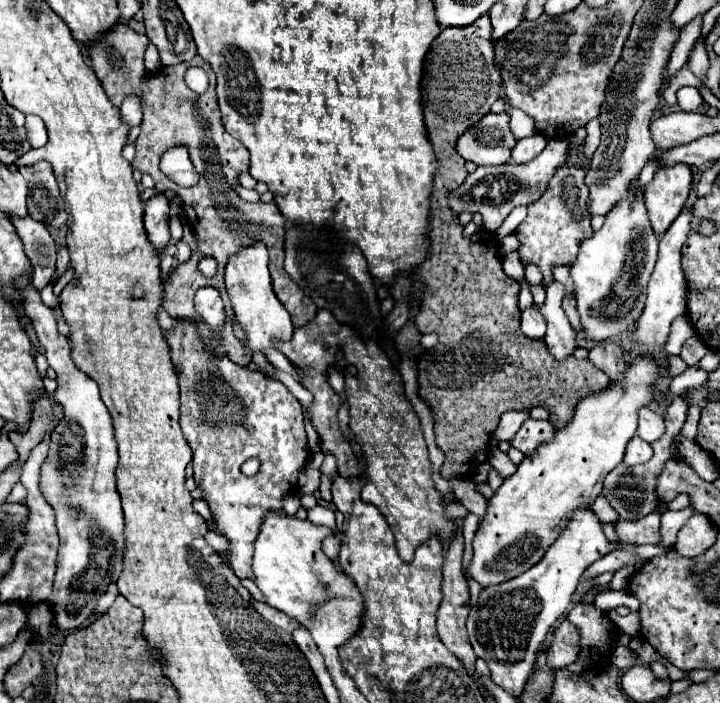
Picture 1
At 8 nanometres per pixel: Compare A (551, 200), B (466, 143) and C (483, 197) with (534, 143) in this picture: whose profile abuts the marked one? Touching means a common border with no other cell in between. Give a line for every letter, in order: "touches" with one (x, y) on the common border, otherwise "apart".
A: apart
B: touches (511, 150)
C: touches (532, 158)

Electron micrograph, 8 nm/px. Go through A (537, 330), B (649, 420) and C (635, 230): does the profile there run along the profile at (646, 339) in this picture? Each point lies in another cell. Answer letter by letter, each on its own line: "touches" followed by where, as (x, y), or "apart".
A: apart
B: apart
C: touches (647, 284)

